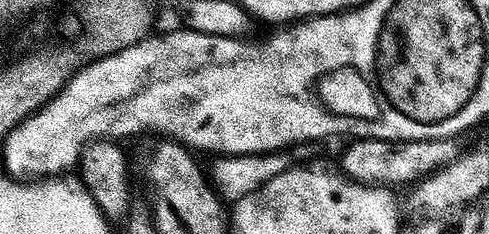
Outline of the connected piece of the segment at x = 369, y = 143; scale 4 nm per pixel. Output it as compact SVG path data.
M386 139L357 140L343 156L342 173L351 181L364 186L377 185L380 187L396 188L401 184L430 177L433 173L448 166L456 157L454 141L423 140L406 141L401 148L390 150Z

